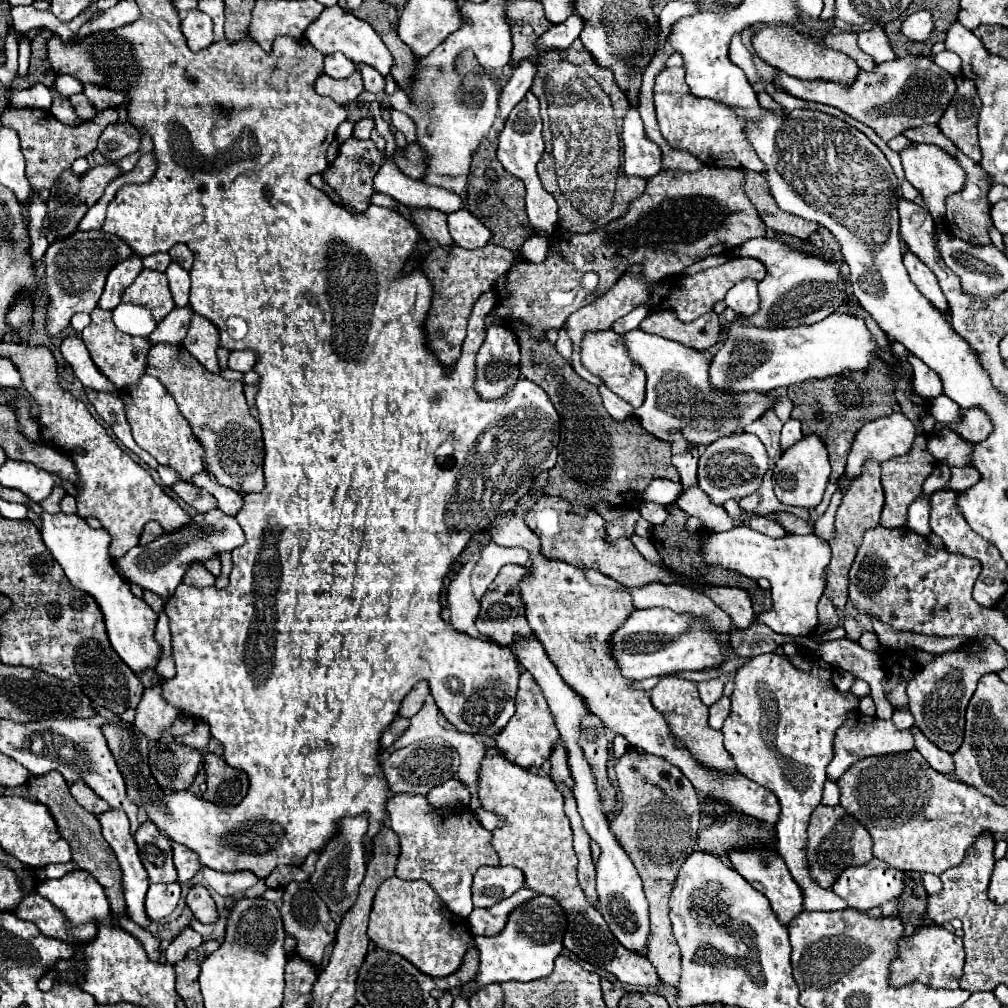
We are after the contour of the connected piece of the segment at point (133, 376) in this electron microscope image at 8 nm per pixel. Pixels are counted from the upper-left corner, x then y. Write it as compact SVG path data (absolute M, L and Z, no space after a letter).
M96 307L92 313L92 323L82 331L82 339L86 343L86 349L94 361L94 365L100 369L102 375L106 375L116 389L124 389L128 385L136 385L136 381L146 373L146 357L152 347L152 343L146 337L132 337L128 333L122 333L114 321L112 313Z

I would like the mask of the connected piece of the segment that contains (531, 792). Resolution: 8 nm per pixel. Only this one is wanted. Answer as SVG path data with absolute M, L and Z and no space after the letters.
M500 753L494 755L486 755L480 763L480 771L478 771L478 797L484 809L500 813L502 817L506 817L506 825L494 831L492 837L492 845L496 849L496 853L500 855L500 865L512 865L522 869L522 873L526 875L526 887L534 889L540 895L548 895L554 897L566 911L568 915L568 931L564 935L564 947L570 949L578 959L596 965L608 973L612 973L620 983L624 985L634 985L634 987L658 987L660 985L660 977L656 973L656 969L652 967L652 963L638 953L632 953L628 949L624 949L616 937L610 933L604 917L592 909L592 905L586 901L578 879L576 879L576 865L572 865L572 859L576 859L576 853L572 849L572 829L570 829L570 821L564 813L564 797L562 793L556 789L556 785L550 781L550 777L542 775L542 773L532 773L528 769L522 769L518 765L512 765L506 757L500 757Z

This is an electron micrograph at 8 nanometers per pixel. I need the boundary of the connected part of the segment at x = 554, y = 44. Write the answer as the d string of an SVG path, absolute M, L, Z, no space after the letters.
M578 13L570 15L564 23L560 25L554 25L550 27L548 31L544 31L538 41L536 41L536 49L538 53L544 53L544 51L562 51L562 49L568 49L572 45L572 41L580 35L580 31L584 29L584 21Z

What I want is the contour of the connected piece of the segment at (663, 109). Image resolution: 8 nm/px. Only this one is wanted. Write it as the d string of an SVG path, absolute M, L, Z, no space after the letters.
M666 67L654 85L654 105L662 135L672 147L684 149L710 167L736 167L764 173L764 163L758 159L746 137L746 120L732 107L712 99L690 95L685 81L685 68Z

